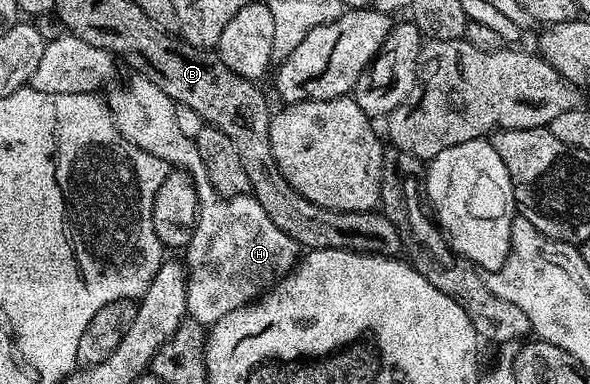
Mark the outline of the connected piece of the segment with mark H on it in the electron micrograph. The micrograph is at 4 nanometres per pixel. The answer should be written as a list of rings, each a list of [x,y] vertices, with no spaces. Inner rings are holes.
[[[135,72],[130,75],[124,86],[119,86],[111,95],[106,95],[105,101],[111,108],[111,115],[115,117],[117,128],[125,140],[129,140],[137,148],[157,156],[167,162],[168,167],[185,170],[191,174],[196,186],[199,211],[196,216],[195,231],[192,240],[185,249],[185,265],[187,268],[187,313],[193,320],[197,320],[205,328],[210,328],[221,316],[229,316],[229,312],[240,310],[254,302],[261,294],[266,294],[276,282],[280,282],[289,271],[295,268],[301,257],[301,247],[293,240],[293,236],[285,236],[273,220],[257,204],[257,200],[250,194],[222,198],[213,188],[209,180],[209,172],[205,172],[205,160],[201,160],[201,152],[197,152],[194,138],[185,136],[177,124],[177,103],[174,102],[153,80]]]

